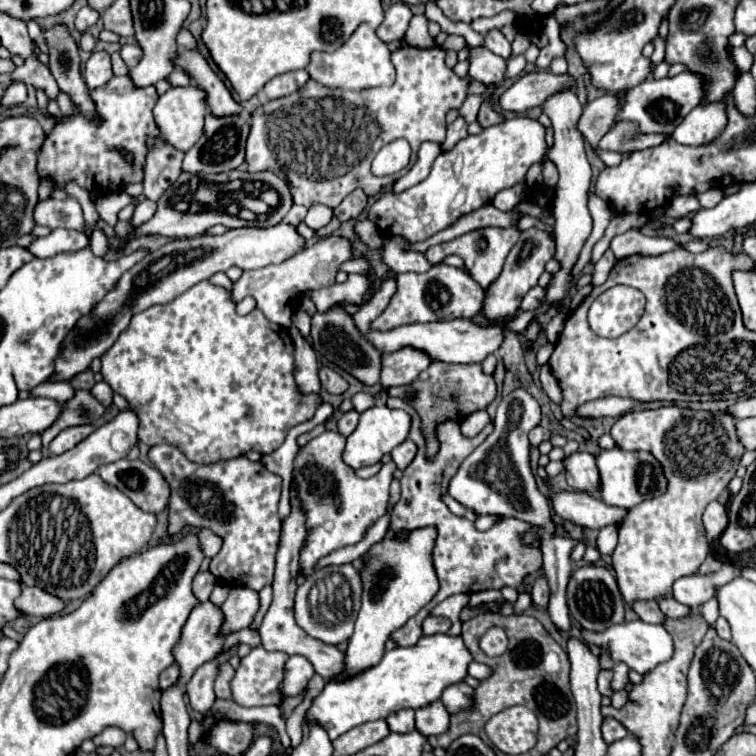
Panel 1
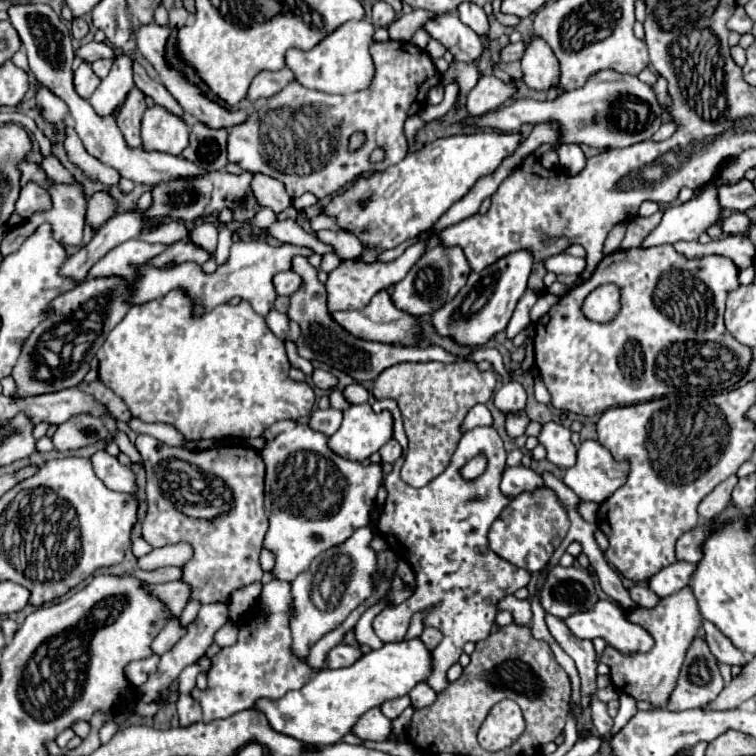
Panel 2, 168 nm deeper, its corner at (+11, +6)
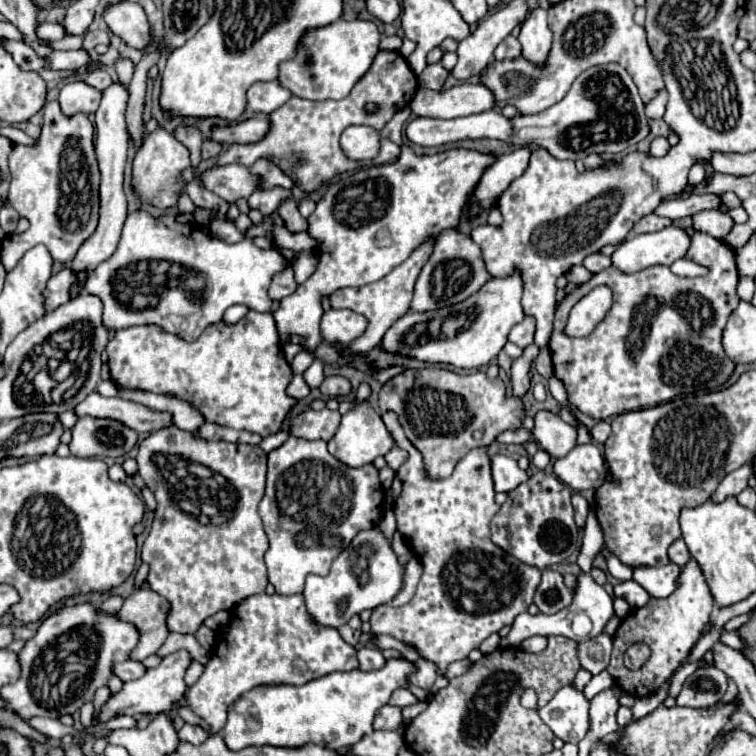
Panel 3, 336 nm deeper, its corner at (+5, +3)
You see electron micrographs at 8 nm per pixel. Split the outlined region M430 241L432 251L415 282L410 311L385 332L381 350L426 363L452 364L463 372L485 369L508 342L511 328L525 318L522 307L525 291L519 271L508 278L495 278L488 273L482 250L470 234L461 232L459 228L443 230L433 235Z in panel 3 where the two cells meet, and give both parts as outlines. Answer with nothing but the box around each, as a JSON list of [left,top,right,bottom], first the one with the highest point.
[[410,228,494,312],[381,271,525,372]]

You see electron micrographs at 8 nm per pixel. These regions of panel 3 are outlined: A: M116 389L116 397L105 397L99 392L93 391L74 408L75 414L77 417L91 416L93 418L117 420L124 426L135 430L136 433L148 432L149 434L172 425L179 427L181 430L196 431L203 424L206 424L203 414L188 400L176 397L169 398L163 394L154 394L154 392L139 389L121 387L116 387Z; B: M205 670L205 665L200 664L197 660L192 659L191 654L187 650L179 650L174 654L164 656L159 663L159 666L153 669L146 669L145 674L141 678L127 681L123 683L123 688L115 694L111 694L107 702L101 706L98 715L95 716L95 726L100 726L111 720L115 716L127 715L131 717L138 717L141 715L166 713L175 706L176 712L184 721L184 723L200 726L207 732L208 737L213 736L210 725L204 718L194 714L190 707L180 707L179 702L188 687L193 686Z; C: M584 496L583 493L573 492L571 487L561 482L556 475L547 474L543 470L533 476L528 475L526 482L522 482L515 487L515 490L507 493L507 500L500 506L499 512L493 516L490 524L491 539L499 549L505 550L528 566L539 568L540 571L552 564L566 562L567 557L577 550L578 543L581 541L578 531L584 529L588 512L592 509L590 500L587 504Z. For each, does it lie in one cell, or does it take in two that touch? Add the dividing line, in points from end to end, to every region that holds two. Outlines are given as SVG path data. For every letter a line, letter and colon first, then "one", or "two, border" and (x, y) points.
A: two, border (116, 397), (143, 403), (153, 409), (166, 410), (171, 415), (173, 424)
B: two, border (192, 659), (186, 667), (183, 676), (187, 687)
C: two, border (573, 492), (570, 502), (573, 519), (579, 529)

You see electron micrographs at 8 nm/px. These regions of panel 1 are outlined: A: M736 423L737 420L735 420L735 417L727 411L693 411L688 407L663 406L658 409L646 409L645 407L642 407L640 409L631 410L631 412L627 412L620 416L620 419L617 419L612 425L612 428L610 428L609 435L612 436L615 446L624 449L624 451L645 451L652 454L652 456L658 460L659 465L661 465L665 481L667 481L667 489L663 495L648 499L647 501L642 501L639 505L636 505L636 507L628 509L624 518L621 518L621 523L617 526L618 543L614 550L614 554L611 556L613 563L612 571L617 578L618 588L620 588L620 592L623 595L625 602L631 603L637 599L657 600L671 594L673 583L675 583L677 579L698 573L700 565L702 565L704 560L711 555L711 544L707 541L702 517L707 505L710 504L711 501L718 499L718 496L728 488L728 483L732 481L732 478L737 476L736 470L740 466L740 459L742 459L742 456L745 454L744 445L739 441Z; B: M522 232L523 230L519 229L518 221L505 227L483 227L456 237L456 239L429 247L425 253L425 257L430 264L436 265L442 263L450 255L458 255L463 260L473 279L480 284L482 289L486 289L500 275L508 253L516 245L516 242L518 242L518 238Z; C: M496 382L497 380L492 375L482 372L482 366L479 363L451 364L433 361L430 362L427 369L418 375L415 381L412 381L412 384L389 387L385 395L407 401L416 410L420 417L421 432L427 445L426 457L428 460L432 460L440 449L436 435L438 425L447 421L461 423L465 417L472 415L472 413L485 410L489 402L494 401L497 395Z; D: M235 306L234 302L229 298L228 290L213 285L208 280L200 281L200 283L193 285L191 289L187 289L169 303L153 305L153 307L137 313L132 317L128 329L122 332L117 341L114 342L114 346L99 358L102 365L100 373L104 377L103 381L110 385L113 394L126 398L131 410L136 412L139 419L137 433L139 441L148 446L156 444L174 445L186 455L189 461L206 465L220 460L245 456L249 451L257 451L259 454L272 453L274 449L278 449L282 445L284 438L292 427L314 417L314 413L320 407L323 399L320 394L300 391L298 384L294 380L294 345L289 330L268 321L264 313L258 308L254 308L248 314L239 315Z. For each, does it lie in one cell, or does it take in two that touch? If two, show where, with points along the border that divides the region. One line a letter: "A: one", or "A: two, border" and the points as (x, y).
A: one
B: one
C: one
D: one

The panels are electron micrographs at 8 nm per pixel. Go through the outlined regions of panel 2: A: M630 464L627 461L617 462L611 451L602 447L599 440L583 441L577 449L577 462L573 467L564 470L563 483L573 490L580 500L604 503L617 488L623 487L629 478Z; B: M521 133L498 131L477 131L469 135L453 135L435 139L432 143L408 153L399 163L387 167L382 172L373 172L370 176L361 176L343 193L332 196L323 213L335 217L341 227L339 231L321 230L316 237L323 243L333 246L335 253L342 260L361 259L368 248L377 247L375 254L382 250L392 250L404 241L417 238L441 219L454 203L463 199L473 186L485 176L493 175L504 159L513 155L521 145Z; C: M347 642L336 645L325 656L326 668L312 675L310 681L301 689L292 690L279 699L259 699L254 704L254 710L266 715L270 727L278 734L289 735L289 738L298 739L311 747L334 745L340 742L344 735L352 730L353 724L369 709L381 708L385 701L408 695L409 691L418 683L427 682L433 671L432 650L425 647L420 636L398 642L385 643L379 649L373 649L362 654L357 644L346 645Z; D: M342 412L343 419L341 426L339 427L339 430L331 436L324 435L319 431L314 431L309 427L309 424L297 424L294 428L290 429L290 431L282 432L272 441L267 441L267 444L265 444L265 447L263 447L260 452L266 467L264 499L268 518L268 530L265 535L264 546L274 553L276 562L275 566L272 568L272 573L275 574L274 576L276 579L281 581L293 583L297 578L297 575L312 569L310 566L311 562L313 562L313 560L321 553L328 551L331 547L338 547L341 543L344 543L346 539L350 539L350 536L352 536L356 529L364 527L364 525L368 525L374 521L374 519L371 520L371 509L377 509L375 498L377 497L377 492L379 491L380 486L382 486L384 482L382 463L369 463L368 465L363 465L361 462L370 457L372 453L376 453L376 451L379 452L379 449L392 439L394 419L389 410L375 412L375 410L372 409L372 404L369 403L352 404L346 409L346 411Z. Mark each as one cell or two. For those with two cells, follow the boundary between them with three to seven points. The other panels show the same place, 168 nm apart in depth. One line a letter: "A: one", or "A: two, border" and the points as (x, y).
A: one
B: two, border (341, 230), (344, 229), (354, 234), (367, 248)
C: two, border (361, 653), (348, 666), (326, 668)
D: two, border (329, 436), (327, 445), (334, 452), (345, 458), (360, 462)

